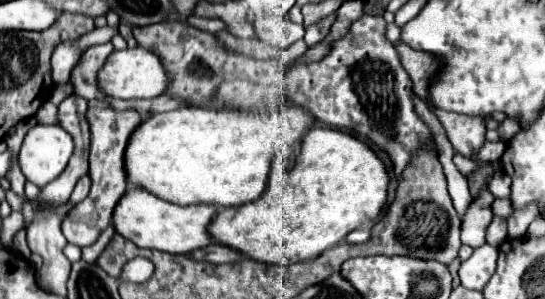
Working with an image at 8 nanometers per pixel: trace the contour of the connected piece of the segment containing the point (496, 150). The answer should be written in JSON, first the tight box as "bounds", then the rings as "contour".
{"bounds":[476,140,506,162],"contour":[[[499,140],[498,142],[484,142],[482,150],[476,156],[476,162],[496,161],[501,158],[506,149],[505,142]]]}

